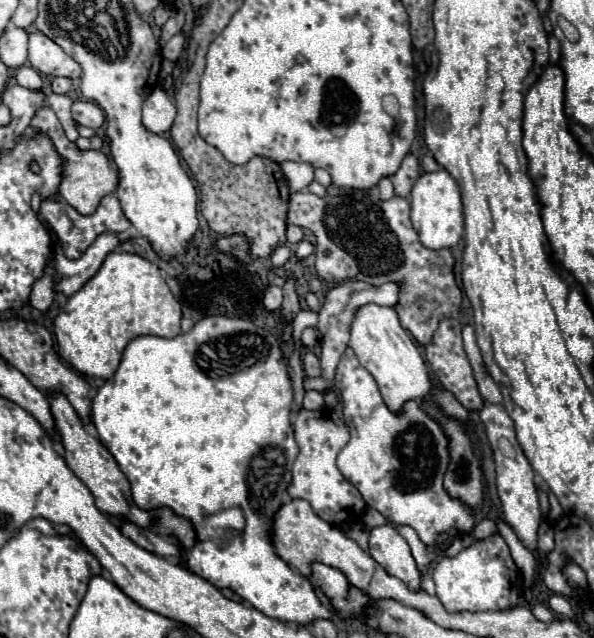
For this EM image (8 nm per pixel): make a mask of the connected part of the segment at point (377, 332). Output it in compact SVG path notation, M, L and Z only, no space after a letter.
M374 303L358 307L350 327L350 347L354 349L360 365L376 379L390 411L398 411L408 399L428 399L432 381L418 347L402 329L394 307L382 307Z

